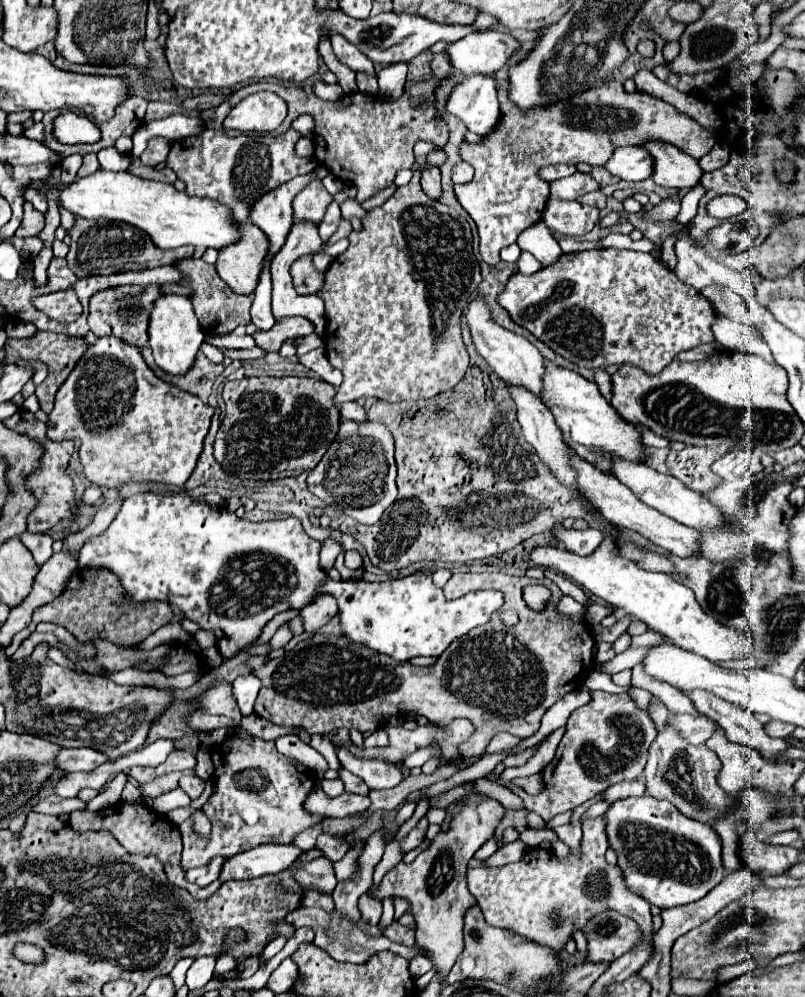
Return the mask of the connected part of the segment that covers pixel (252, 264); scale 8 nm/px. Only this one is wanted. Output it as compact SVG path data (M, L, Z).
M242 223L238 229L238 239L220 249L216 271L220 279L236 293L250 295L254 283L258 281L258 271L262 269L262 259L268 251L266 235L252 223Z

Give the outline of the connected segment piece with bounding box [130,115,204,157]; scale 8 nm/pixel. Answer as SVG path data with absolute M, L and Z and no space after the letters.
M172 115L166 119L152 121L152 123L142 123L138 131L132 135L134 149L130 155L140 157L142 151L146 149L148 139L152 137L166 137L170 141L179 141L190 135L198 135L202 131L204 131L202 121L198 117L188 117L188 115Z

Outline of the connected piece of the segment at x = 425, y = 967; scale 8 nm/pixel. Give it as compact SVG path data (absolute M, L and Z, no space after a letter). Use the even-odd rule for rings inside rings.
M418 955L418 957L410 959L410 975L412 977L420 977L430 969L432 969L432 963L428 963L428 959L424 955Z

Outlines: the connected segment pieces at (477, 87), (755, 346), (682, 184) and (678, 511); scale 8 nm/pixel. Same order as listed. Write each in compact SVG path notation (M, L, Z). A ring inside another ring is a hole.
M472 75L462 79L448 95L444 111L462 119L466 127L480 137L492 133L500 119L500 103L494 77Z
M716 315L716 321L712 325L712 333L716 341L732 351L750 351L762 357L767 362L775 363L768 345L760 339L758 331L754 327L736 323L724 315Z
M646 141L640 145L652 157L652 179L656 185L672 189L690 189L700 183L702 169L696 159L678 151L678 147L660 141Z
M614 457L612 459L612 473L648 507L676 519L678 523L684 523L688 527L696 527L696 529L704 529L704 527L718 527L724 519L718 511L716 505L712 505L710 501L704 499L702 493L696 493L692 489L688 489L686 485L682 485L678 479L674 479L672 475L664 475L654 471L652 467L648 467L646 463L640 461L630 461L630 459L620 459Z

